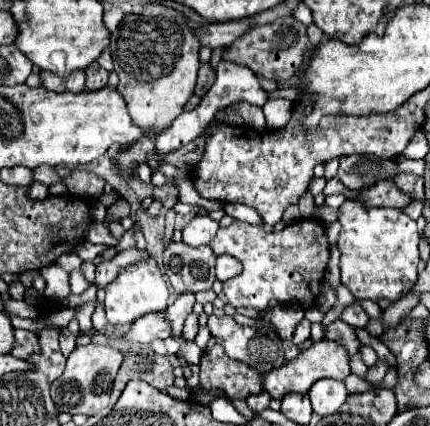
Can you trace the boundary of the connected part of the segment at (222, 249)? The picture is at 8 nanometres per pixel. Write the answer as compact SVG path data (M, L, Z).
M309 217L287 225L283 231L267 233L257 225L233 221L229 227L217 231L209 247L215 255L227 253L243 263L241 275L223 283L223 293L233 307L263 309L271 299L277 299L279 303L297 303L303 309L315 307L329 263L329 239L325 223L313 223Z

